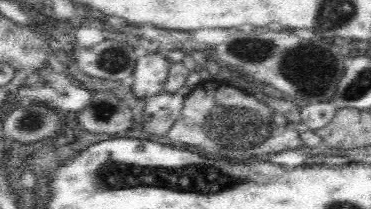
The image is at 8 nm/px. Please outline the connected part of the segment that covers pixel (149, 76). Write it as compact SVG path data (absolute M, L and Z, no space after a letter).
M150 53L136 59L130 94L147 99L164 90L170 61L165 53Z

